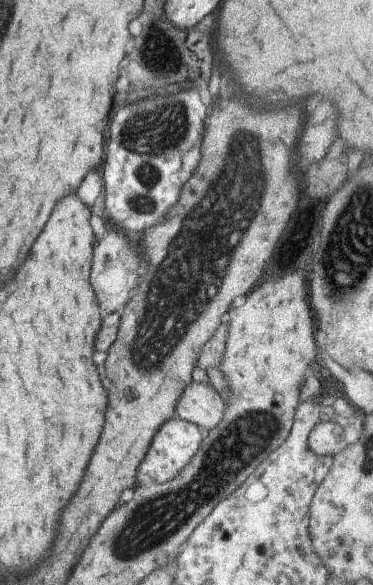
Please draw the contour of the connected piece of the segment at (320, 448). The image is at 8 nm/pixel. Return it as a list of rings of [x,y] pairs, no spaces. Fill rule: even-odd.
[[[332,418],[329,421],[319,420],[308,434],[308,449],[317,456],[332,457],[347,445],[342,432],[342,428]]]

